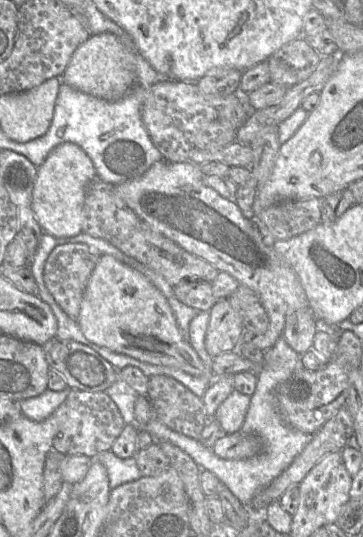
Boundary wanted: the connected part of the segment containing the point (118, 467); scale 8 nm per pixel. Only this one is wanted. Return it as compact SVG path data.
M109 450L101 452L91 459L92 462L100 462L106 467L111 489L143 477L137 466L135 456L123 459Z

